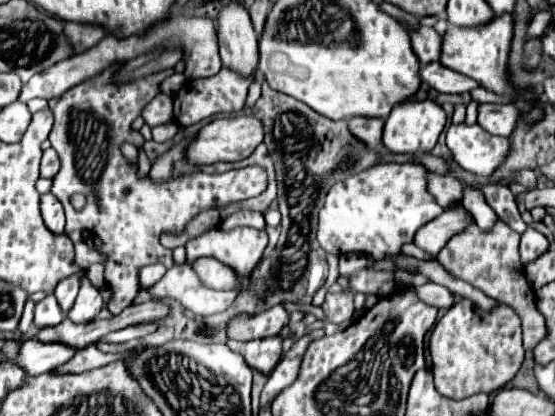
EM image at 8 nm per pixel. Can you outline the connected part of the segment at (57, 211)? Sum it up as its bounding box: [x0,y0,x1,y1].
[41,193,65,233]

